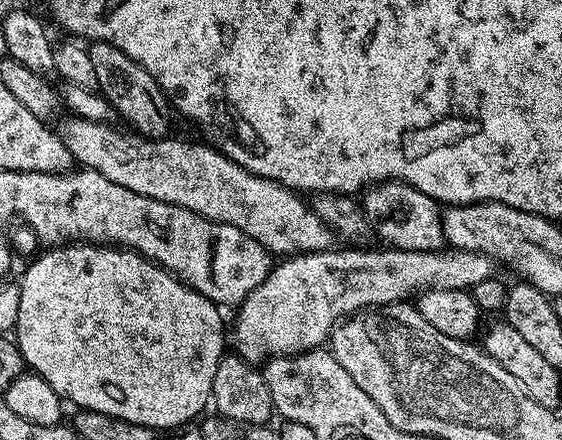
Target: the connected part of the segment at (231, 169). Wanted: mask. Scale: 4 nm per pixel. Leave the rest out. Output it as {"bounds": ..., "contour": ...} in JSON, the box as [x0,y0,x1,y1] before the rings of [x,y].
{"bounds":[57,115,332,258],"contour":[[[68,115],[66,119],[58,121],[60,124],[57,124],[57,131],[61,142],[71,151],[74,163],[109,178],[109,182],[117,182],[117,186],[125,186],[125,190],[133,190],[133,194],[157,198],[161,202],[169,202],[185,210],[193,210],[193,214],[204,216],[214,224],[237,226],[237,230],[249,234],[253,242],[259,242],[261,246],[265,246],[267,252],[279,258],[290,258],[309,252],[325,252],[332,247],[331,227],[321,222],[317,214],[313,214],[310,203],[300,193],[291,191],[284,184],[261,178],[245,170],[245,166],[237,166],[237,162],[233,162],[225,153],[206,142],[190,144],[187,140],[171,140],[172,138],[148,140],[128,134],[126,131],[118,132],[117,129],[111,128],[115,126],[110,123],[98,124],[73,115]]]}

